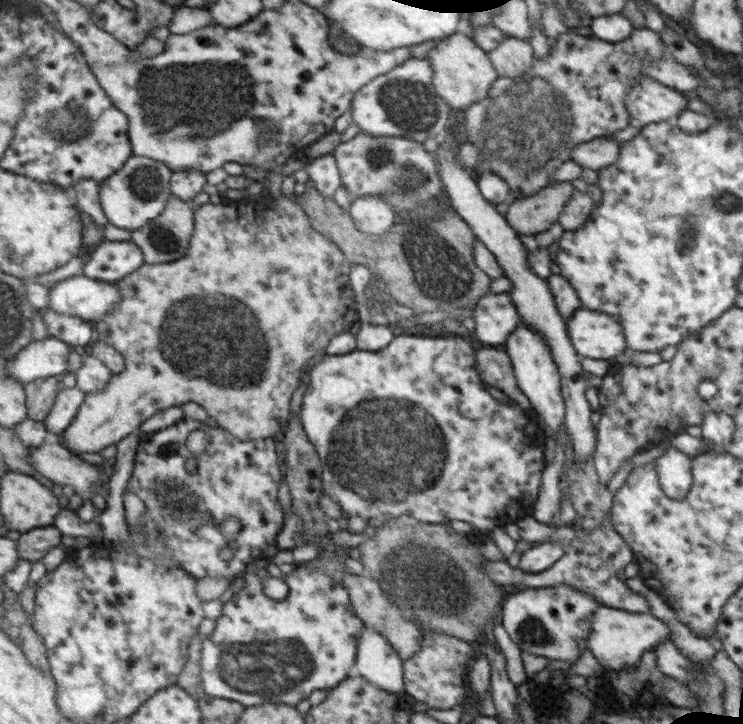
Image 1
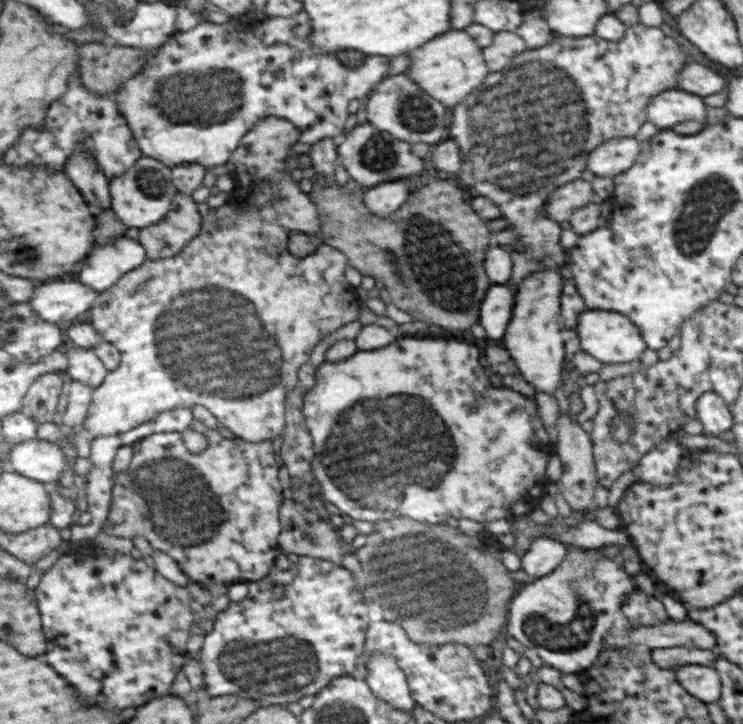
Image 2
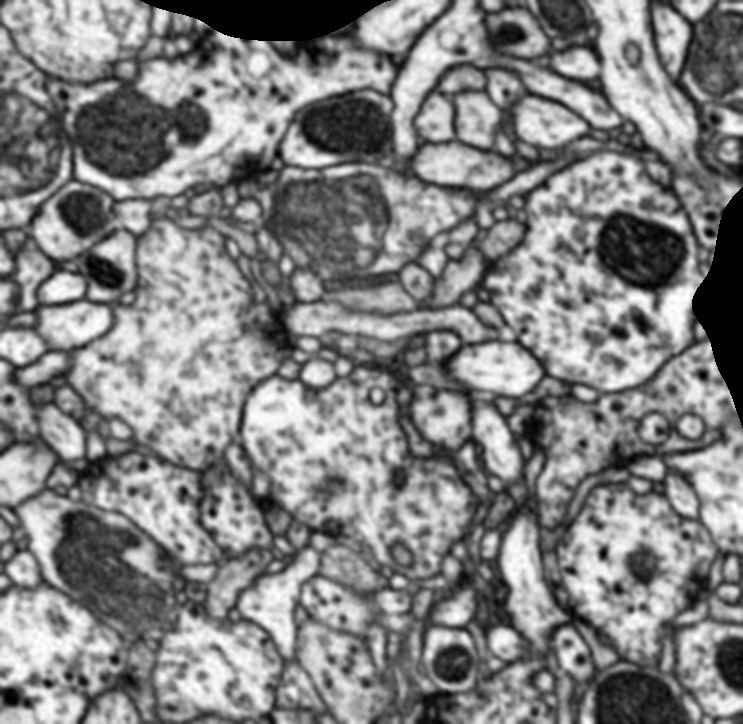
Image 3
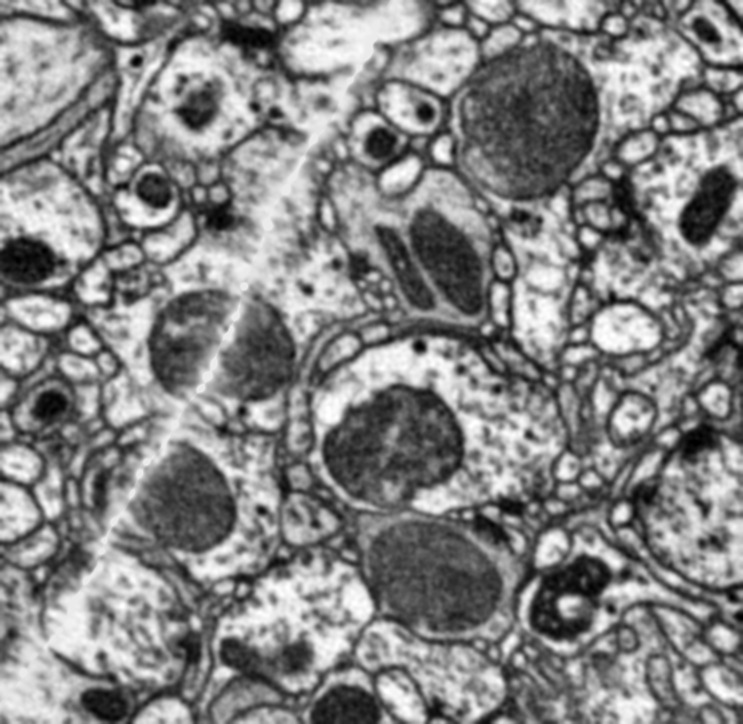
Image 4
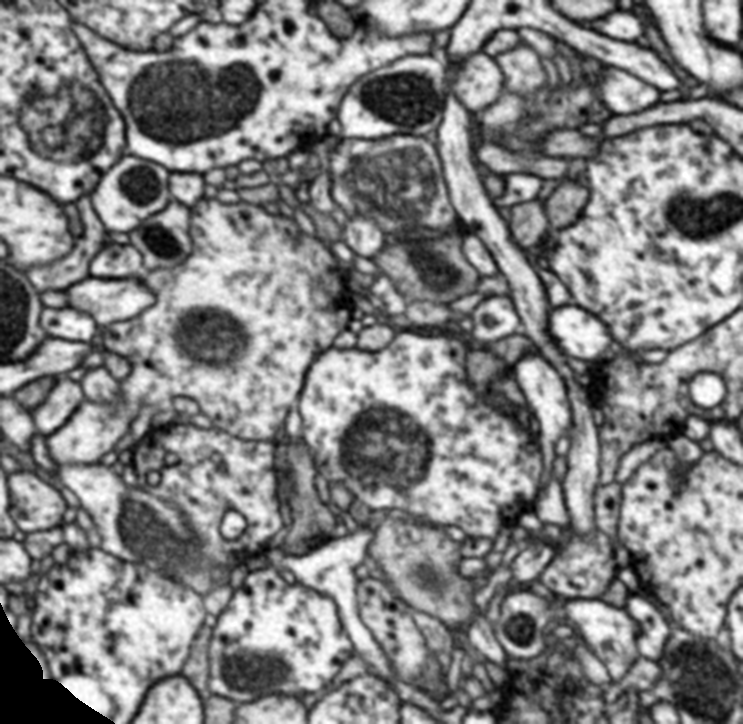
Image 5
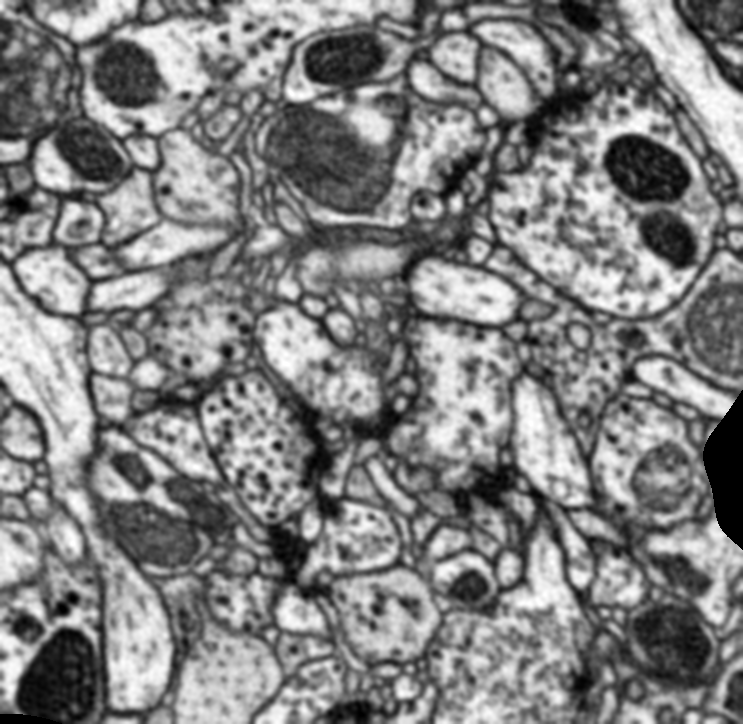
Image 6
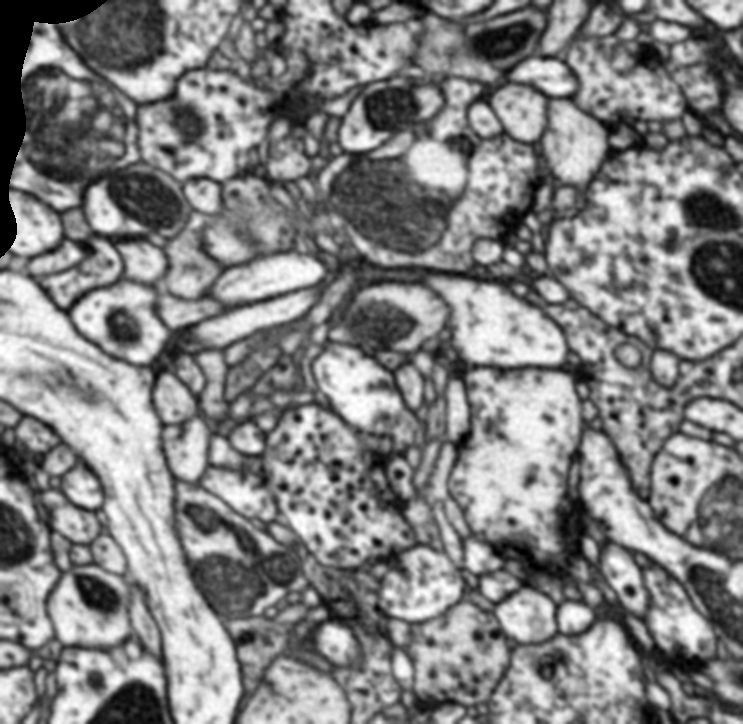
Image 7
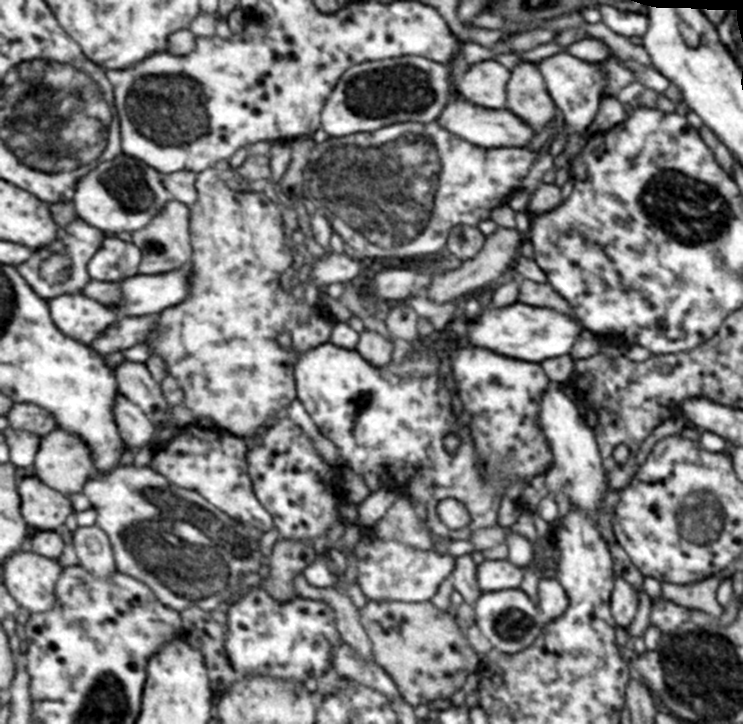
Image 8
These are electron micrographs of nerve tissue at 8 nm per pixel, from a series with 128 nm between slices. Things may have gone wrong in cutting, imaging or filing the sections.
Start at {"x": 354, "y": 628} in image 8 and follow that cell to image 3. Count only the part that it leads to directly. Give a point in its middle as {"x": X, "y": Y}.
{"x": 295, "y": 690}

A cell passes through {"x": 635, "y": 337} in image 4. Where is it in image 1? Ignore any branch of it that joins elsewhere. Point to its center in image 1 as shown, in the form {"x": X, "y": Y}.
{"x": 593, "y": 335}

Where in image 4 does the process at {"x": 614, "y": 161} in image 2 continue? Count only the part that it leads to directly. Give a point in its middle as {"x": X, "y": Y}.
{"x": 639, "y": 145}

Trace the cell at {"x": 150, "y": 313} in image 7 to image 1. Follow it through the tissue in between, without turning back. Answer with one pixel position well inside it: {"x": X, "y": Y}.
{"x": 80, "y": 333}

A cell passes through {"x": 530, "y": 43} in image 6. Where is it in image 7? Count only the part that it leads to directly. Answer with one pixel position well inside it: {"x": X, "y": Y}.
{"x": 550, "y": 75}

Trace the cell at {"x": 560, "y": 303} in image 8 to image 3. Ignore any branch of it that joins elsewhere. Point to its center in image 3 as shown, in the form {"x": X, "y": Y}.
{"x": 305, "y": 319}

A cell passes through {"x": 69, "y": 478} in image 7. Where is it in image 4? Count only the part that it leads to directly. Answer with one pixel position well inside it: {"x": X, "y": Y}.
{"x": 191, "y": 335}

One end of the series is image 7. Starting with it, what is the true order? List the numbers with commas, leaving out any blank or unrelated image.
7, 6, 8, 3, 5, 1, 2, 4

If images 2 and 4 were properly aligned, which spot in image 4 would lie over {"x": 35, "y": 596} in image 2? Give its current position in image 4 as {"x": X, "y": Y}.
{"x": 32, "y": 603}

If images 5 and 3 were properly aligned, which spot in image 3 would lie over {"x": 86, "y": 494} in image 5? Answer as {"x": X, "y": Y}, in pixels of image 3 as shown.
{"x": 27, "y": 520}

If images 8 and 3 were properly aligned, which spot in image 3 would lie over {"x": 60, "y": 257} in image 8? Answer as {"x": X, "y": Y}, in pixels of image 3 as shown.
{"x": 7, "y": 283}

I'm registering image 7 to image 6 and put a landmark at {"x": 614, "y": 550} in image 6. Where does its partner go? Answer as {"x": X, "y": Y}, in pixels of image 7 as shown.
{"x": 679, "y": 594}

